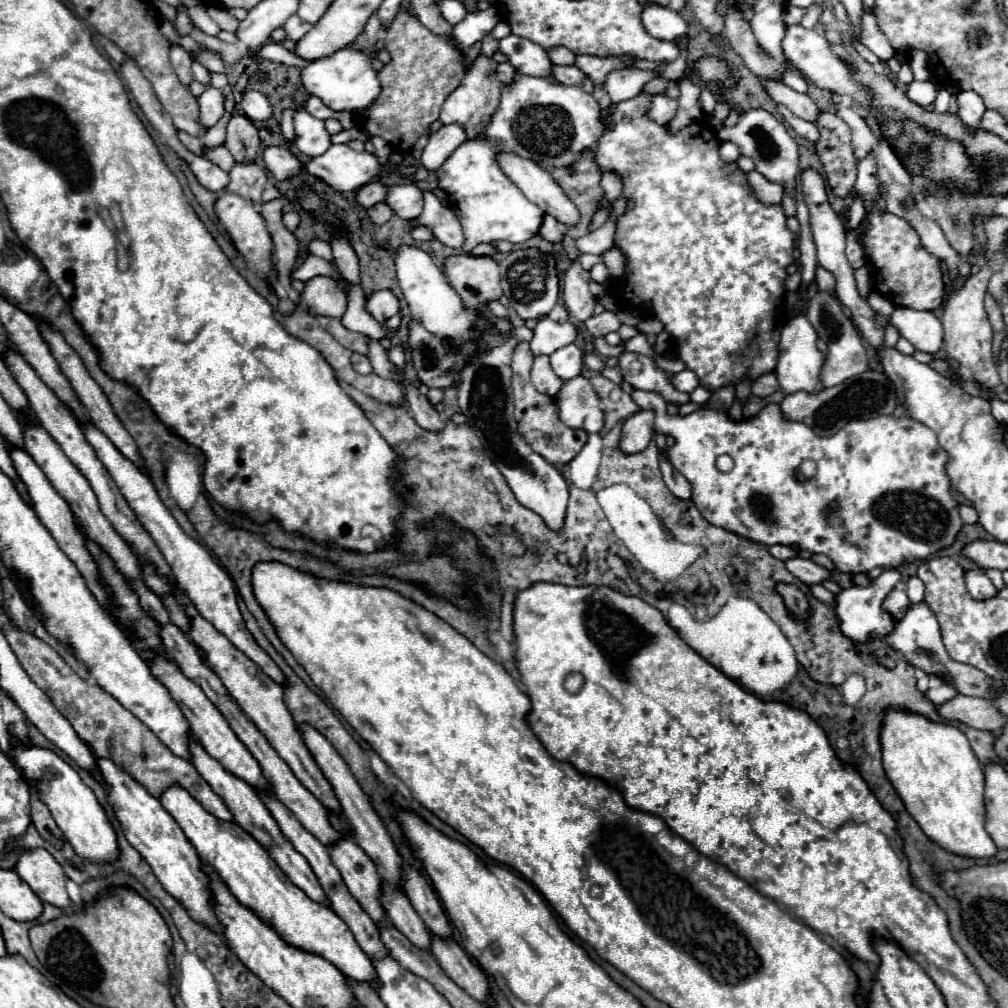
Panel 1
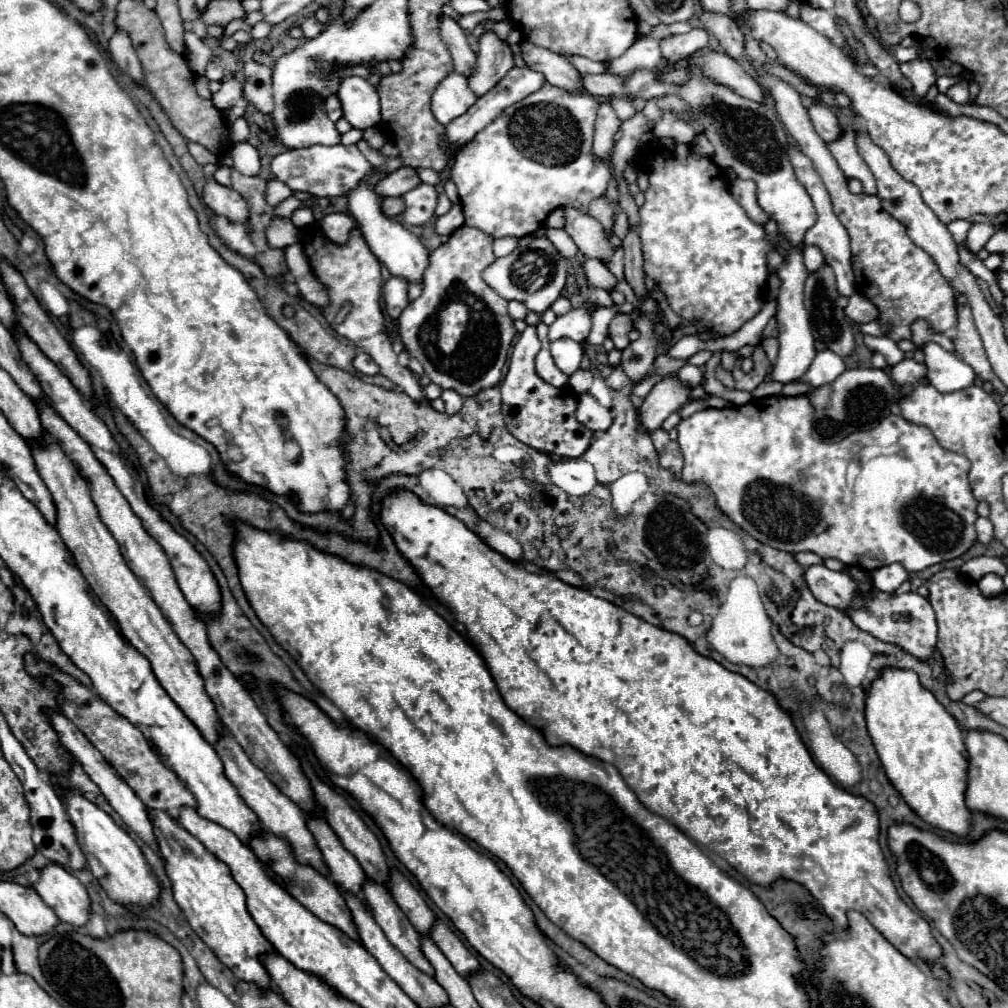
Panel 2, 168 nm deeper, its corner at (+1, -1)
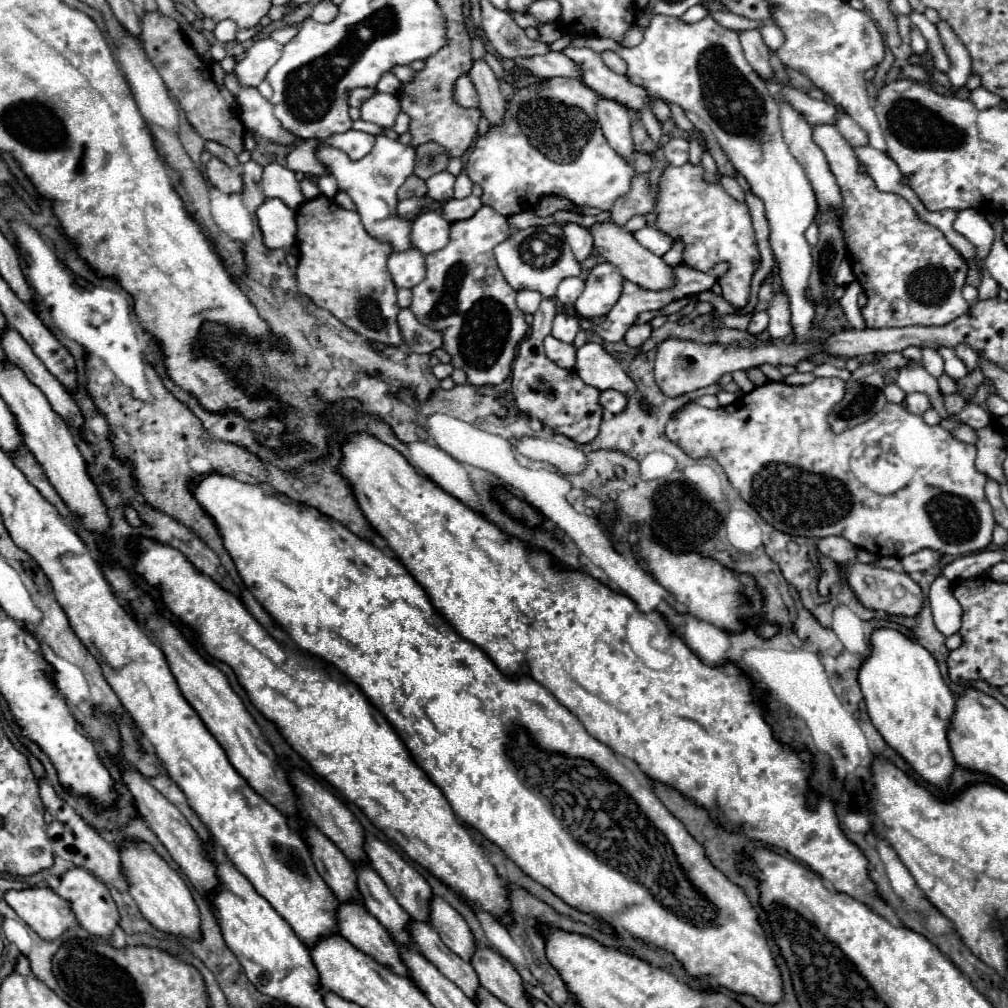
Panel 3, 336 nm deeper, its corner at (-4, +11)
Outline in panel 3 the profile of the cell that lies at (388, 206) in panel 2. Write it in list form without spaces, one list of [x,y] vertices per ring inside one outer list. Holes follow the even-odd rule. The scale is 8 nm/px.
[[[410,175],[404,185],[398,189],[398,199],[410,199],[410,197],[424,197],[426,195],[426,183],[418,179],[416,175]]]

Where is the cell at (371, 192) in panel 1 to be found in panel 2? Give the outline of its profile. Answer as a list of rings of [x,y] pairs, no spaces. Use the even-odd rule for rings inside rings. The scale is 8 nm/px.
[[[401,167],[395,173],[391,173],[385,179],[381,179],[375,189],[377,189],[377,193],[381,197],[401,197],[407,191],[411,191],[413,187],[417,187],[419,183],[421,183],[421,179],[417,175],[417,169]]]

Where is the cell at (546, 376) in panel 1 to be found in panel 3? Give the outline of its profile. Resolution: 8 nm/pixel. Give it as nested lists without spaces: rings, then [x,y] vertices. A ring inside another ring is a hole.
[[[548,335],[544,339],[544,349],[546,349],[546,357],[550,361],[554,361],[558,367],[564,367],[564,369],[574,367],[574,363],[576,363],[576,347],[574,345],[562,343],[562,341],[554,339],[552,335]]]

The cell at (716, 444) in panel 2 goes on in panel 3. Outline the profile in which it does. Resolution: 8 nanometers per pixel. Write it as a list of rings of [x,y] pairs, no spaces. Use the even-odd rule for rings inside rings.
[[[816,377],[812,383],[800,385],[800,387],[768,381],[768,383],[760,385],[760,387],[756,387],[754,391],[742,395],[736,403],[726,405],[726,407],[708,409],[708,407],[700,407],[700,405],[688,405],[678,417],[672,417],[668,421],[666,435],[668,435],[670,441],[680,445],[680,449],[692,459],[702,459],[702,457],[716,459],[722,465],[722,469],[726,471],[732,487],[740,493],[740,497],[768,525],[772,525],[774,529],[778,529],[782,533],[814,537],[814,539],[828,537],[828,535],[838,535],[838,537],[848,539],[854,547],[866,549],[868,553],[872,553],[876,557],[906,557],[910,553],[920,551],[920,549],[934,549],[934,551],[938,551],[942,555],[966,555],[966,553],[974,553],[974,551],[986,549],[986,545],[992,539],[994,515],[992,515],[990,503],[986,501],[986,495],[984,495],[986,477],[980,471],[976,471],[976,467],[974,467],[976,447],[958,441],[950,431],[942,429],[940,425],[928,425],[920,415],[912,415],[904,405],[896,405],[896,403],[888,403],[884,407],[884,411],[874,415],[874,419],[868,419],[866,423],[836,435],[834,431],[830,431],[830,425],[827,422],[827,411],[833,410],[834,406],[843,399],[844,393],[845,381],[834,379],[834,377],[832,379]]]

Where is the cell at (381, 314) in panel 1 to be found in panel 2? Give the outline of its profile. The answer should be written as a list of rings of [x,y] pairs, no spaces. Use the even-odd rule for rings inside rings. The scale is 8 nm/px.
[[[389,277],[389,281],[385,281],[383,299],[385,299],[385,309],[391,319],[397,319],[401,315],[401,311],[407,307],[407,303],[409,303],[407,289],[409,289],[407,279]]]

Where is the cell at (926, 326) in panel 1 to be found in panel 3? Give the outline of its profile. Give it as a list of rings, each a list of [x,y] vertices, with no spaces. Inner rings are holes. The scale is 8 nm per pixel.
[[[958,343],[956,345],[956,355],[968,365],[968,371],[976,369],[978,367],[978,355],[974,349],[970,349],[966,343]]]

